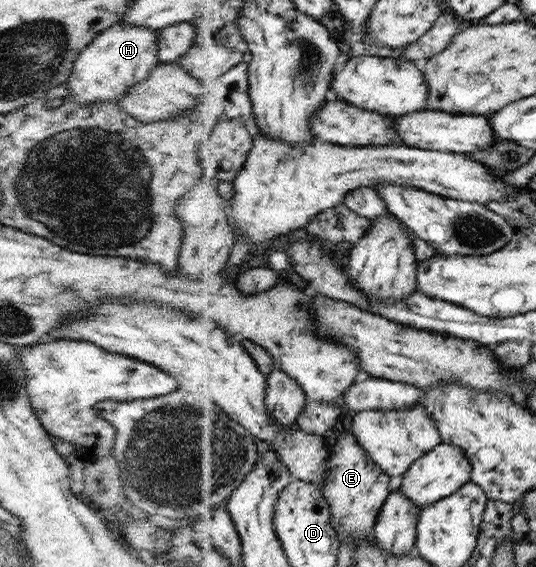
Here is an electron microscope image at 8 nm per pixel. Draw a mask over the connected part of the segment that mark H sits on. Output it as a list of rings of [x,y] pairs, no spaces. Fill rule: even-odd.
[[[118,22],[102,31],[86,50],[80,52],[74,62],[74,70],[65,82],[69,92],[74,94],[72,100],[80,106],[122,100],[134,84],[146,80],[154,65],[158,66],[161,62],[157,42],[156,30],[146,26]]]

